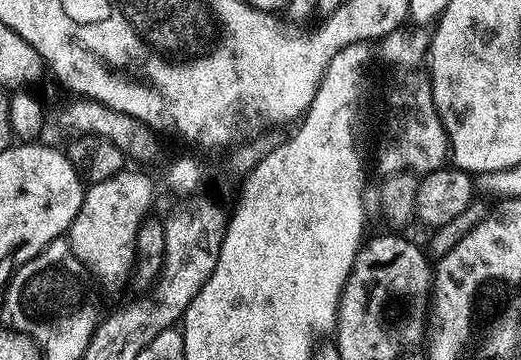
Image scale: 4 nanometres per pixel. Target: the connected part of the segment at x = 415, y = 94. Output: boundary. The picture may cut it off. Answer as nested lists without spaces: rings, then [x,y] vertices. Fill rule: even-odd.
[[[415,27],[407,28],[395,29],[377,45],[377,57],[392,69],[392,89],[387,93],[387,122],[383,125],[379,150],[375,153],[375,161],[383,175],[404,171],[422,175],[444,168],[449,161],[447,131],[435,109],[430,76],[426,72],[419,73],[420,30]]]

